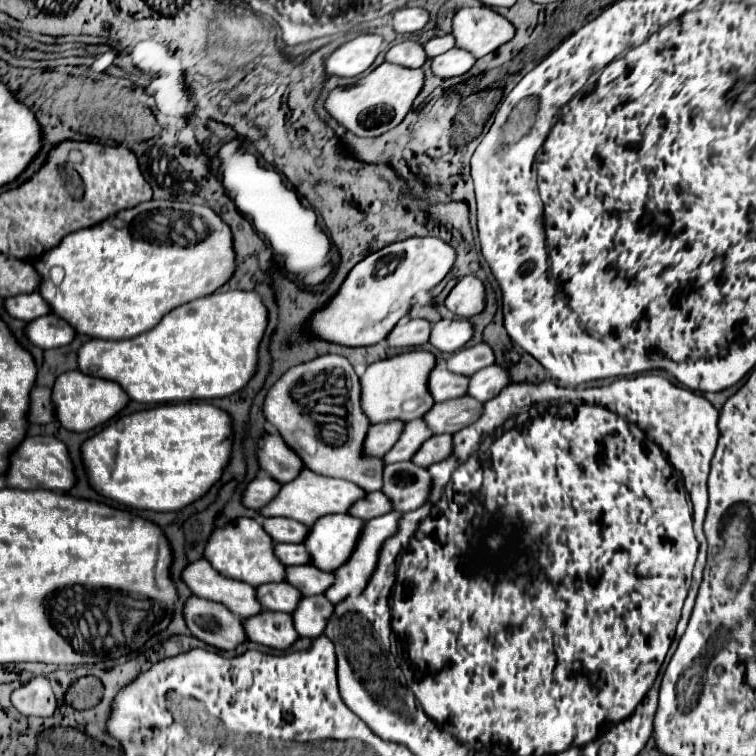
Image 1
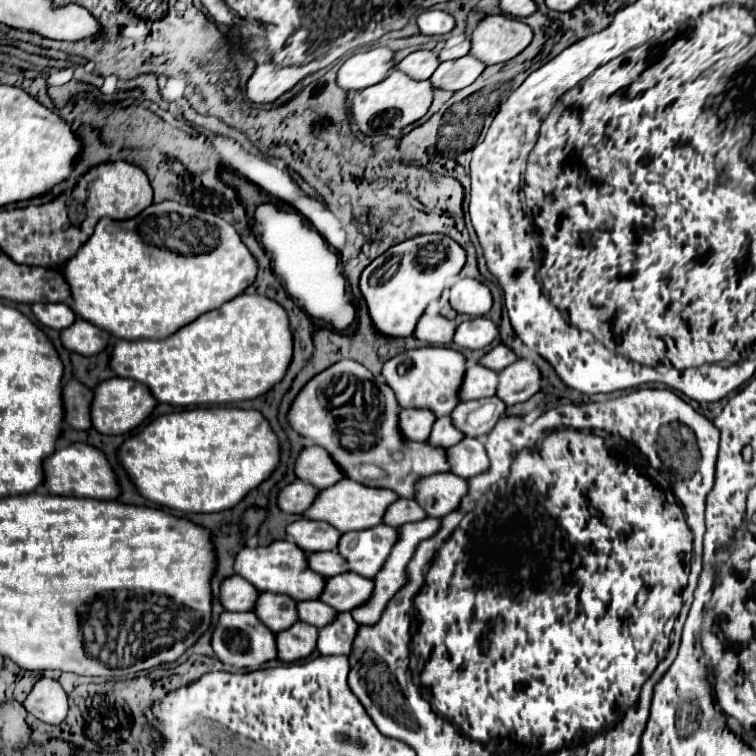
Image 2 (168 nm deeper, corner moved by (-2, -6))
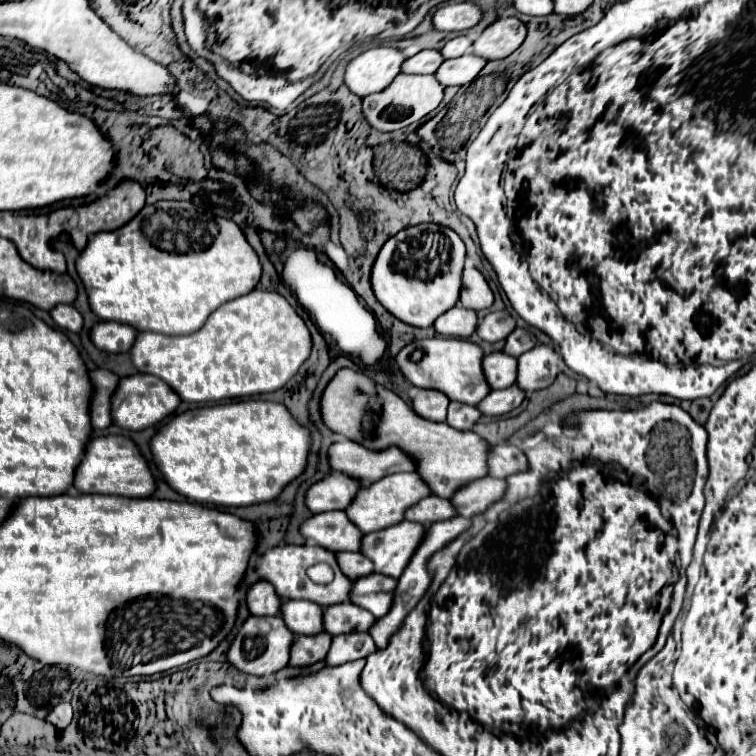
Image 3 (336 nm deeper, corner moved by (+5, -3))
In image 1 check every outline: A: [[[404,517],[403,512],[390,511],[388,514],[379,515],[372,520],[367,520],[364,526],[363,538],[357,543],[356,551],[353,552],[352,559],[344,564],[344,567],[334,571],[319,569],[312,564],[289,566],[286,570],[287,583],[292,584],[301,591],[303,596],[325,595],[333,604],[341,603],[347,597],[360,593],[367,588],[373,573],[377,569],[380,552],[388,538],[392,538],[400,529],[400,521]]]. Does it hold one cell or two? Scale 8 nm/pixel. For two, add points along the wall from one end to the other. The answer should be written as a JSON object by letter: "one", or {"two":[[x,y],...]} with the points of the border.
{"A":{"two":[[335,572],[335,582],[325,594]]}}

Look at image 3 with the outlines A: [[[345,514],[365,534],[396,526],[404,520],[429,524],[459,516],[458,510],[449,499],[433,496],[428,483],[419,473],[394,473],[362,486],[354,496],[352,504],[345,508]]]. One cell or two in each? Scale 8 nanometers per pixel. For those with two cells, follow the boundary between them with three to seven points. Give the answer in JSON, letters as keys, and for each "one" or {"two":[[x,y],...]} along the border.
{"A":{"two":[[432,496],[425,496],[417,502],[404,514],[405,519]]}}

